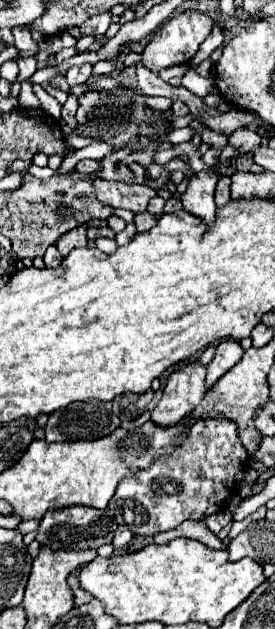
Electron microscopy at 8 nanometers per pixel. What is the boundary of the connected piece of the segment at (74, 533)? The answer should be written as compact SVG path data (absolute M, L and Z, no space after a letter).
M73 505L65 509L51 509L45 513L39 525L37 541L53 551L67 551L67 549L99 549L105 543L113 541L117 529L117 521L105 509L93 509L87 505Z

